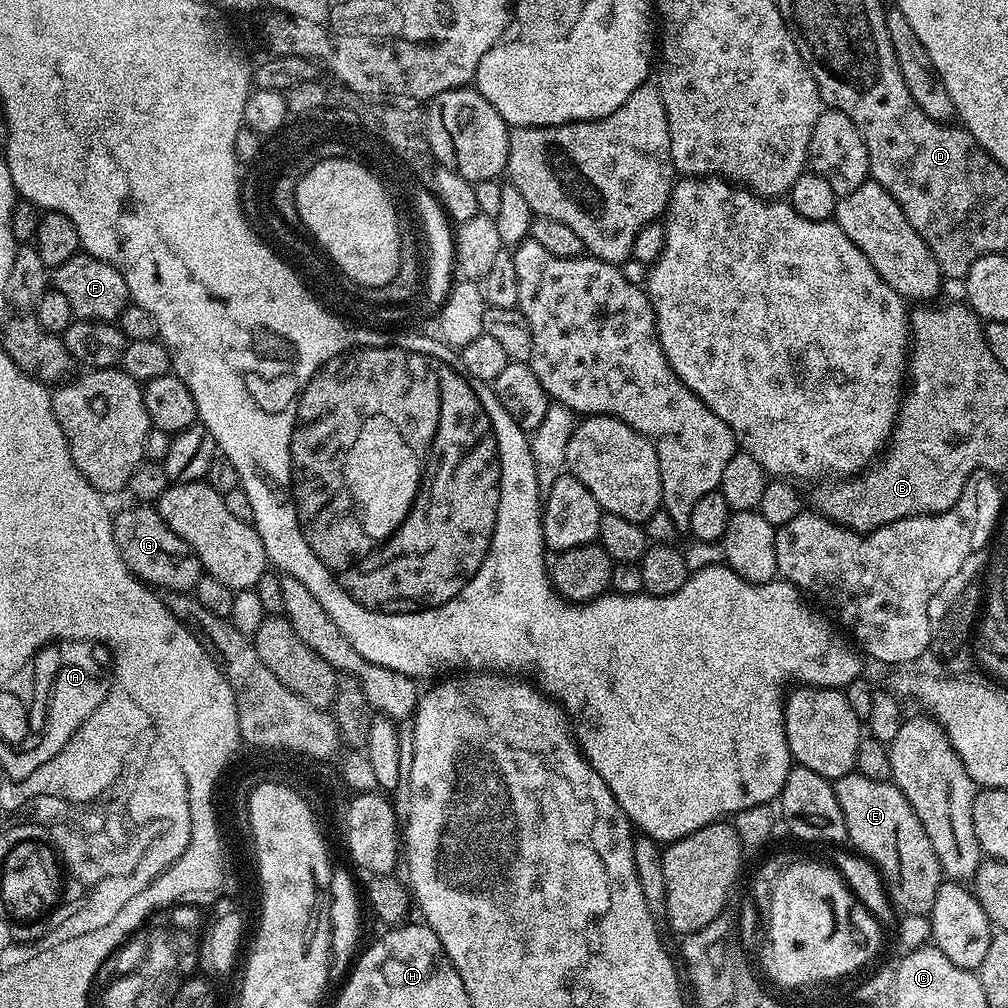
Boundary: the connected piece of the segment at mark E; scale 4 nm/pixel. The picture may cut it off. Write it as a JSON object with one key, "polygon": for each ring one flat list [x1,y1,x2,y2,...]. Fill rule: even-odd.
{"polygon":[[853,770,832,784,846,822,847,839,860,856,867,858,879,869,887,893,897,909,905,913,931,913,942,883,938,854,918,822,918,814,906,802,906,794,891,780,866,778]]}

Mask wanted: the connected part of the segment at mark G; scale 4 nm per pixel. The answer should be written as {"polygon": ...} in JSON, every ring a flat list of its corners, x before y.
{"polygon":[[132,506,115,513,112,529,114,542,122,562,133,573,137,580,143,581,153,589,164,588,165,593,191,593,202,575,200,560,194,550,170,526,166,526,159,511,152,506]]}

